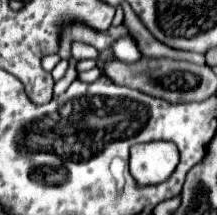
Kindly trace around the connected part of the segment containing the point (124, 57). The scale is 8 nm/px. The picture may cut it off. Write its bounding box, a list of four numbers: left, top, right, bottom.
[111,35,141,63]

